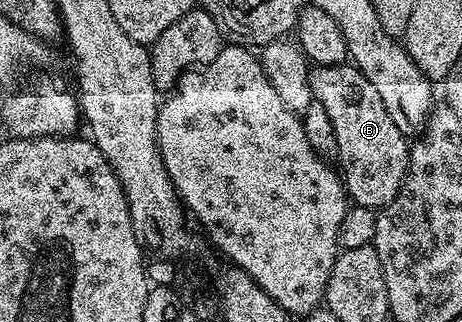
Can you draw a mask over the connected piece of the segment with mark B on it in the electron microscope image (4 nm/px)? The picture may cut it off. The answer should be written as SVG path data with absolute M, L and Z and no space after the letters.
M314 66L309 73L309 84L314 100L321 102L323 108L327 109L331 126L335 129L337 159L341 163L339 171L350 200L359 207L381 210L395 199L402 181L408 175L408 138L387 113L375 85L357 67Z

